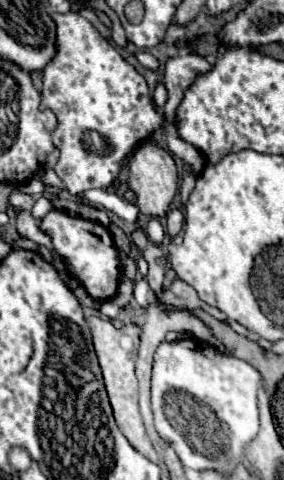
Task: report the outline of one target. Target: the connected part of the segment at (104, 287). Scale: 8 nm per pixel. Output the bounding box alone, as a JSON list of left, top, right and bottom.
[39,209,119,301]

